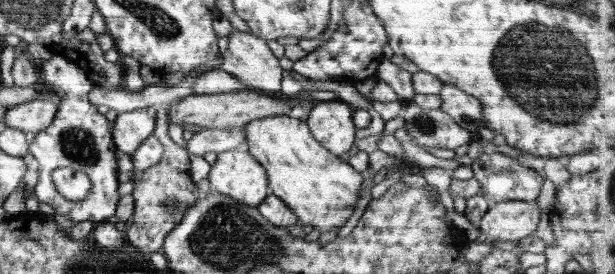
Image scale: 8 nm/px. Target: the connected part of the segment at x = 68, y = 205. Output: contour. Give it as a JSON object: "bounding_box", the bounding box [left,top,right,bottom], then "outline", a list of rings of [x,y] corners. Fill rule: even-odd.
{"bounding_box":[29,53,121,226],"outline":[[[38,53],[35,56],[37,69],[40,69],[41,84],[56,91],[58,101],[57,113],[47,129],[30,137],[29,152],[36,160],[38,168],[38,182],[31,190],[41,203],[48,203],[56,213],[68,215],[73,220],[73,226],[80,221],[107,221],[116,215],[119,203],[119,184],[117,160],[121,157],[119,150],[112,140],[112,128],[105,115],[99,113],[88,98],[92,90],[85,71],[79,69],[75,63],[67,61],[65,57],[54,53],[51,55]],[[60,167],[68,167],[85,172],[92,181],[91,193],[81,201],[65,199],[56,188],[52,180],[52,171]]]}

